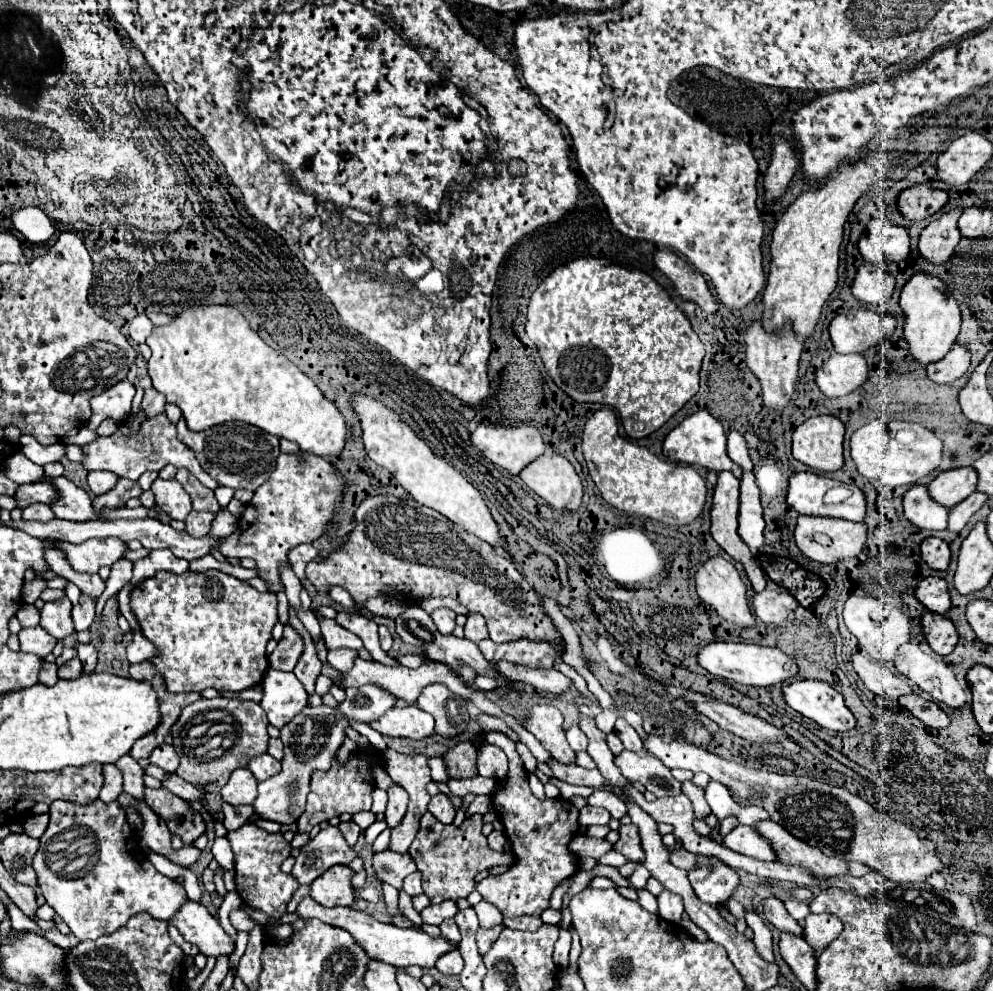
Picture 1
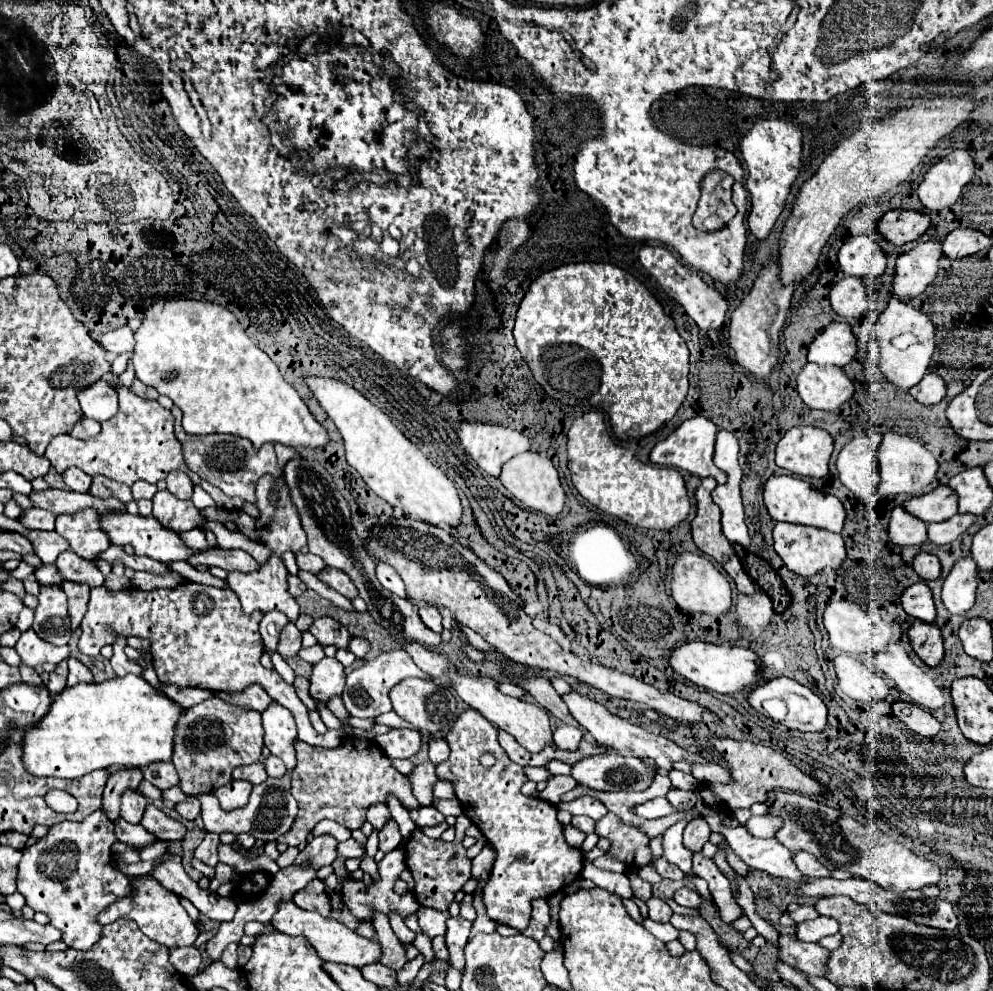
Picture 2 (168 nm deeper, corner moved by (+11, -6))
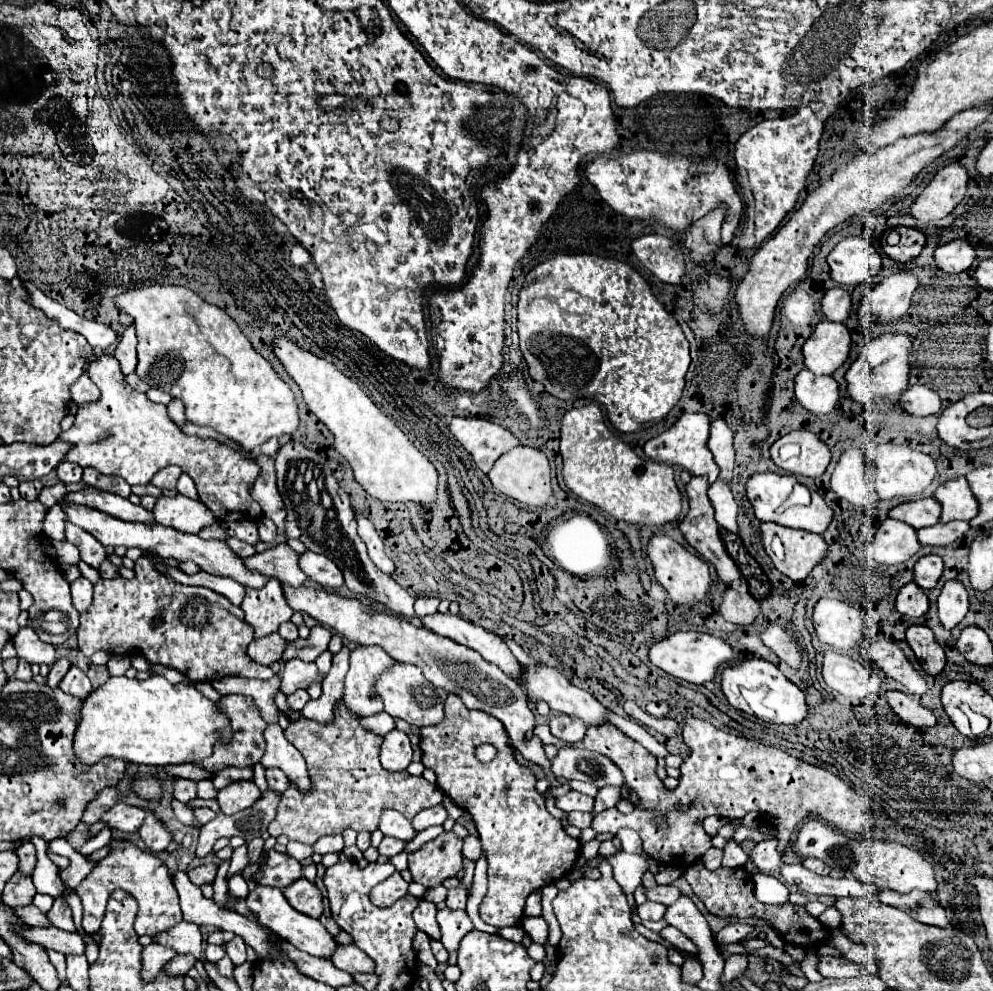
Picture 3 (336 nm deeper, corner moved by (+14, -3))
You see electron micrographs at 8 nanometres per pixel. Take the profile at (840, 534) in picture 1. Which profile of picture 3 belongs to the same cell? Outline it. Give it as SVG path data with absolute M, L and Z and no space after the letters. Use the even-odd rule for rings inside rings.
M762 523L762 543L774 567L794 581L804 581L810 571L828 555L828 543L822 535L782 527L778 523ZM778 537L784 545L784 557L772 551L772 539Z

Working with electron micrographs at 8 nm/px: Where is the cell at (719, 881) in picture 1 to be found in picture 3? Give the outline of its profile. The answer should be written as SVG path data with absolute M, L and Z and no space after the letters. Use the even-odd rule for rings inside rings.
M658 885L654 889L646 889L646 897L650 901L672 905L672 901L678 901L678 897L682 897L682 891L674 885Z

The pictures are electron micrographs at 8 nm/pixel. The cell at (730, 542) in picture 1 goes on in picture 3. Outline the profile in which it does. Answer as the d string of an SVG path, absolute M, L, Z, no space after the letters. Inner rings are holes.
M692 477L690 483L686 485L686 493L688 493L688 499L690 499L690 511L688 515L684 517L684 521L680 523L680 531L684 533L684 539L688 541L688 545L692 545L706 561L710 561L714 567L716 567L716 573L718 577L730 585L734 581L740 581L742 575L734 563L734 559L728 555L722 539L720 539L720 531L718 531L718 523L714 519L714 509L710 505L710 499L706 495L708 491L708 479L706 477Z

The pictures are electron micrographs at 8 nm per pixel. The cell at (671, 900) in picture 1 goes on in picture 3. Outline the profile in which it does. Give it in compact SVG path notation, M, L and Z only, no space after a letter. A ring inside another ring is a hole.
M646 901L638 907L638 915L640 919L650 919L650 921L660 921L664 919L664 913L666 913L666 907L662 903L652 903L652 901Z

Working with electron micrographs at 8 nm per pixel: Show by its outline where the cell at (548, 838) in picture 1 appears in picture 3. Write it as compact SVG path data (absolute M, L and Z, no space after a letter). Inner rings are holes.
M448 695L444 705L446 719L440 725L422 727L422 741L420 747L424 751L422 763L430 767L436 773L438 787L452 797L452 801L472 815L482 849L488 859L488 891L484 901L480 903L480 917L484 923L494 927L506 927L506 925L520 925L522 923L522 911L524 901L528 893L538 891L550 883L556 883L566 873L570 873L576 867L576 861L580 857L580 841L566 835L560 819L552 817L546 811L544 797L536 793L534 783L536 777L532 771L528 771L524 765L520 765L514 759L514 751L508 747L508 735L498 719L492 715L486 715L482 711L470 711L464 707L462 699L456 695ZM482 743L492 743L498 749L498 755L490 763L480 763L474 755L474 747Z

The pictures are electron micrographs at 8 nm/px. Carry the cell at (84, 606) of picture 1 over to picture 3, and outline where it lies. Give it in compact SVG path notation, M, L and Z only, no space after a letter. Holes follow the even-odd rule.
M78 577L72 583L72 605L78 613L84 613L92 605L92 583L84 577Z

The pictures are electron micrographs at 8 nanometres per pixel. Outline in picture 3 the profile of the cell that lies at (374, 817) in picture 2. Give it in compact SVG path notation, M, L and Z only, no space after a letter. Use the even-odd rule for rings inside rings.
M392 809L382 811L380 831L384 835L390 835L390 837L396 837L396 839L402 839L402 841L408 841L408 839L414 837L412 823L406 817L402 817L398 811L392 811Z

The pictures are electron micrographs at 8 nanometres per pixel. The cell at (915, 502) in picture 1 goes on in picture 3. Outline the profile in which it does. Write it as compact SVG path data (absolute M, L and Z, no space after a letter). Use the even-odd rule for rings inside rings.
M886 519L872 539L870 549L866 549L866 559L884 563L884 565L898 565L910 559L920 549L920 541L916 537L914 527L906 525L904 521Z

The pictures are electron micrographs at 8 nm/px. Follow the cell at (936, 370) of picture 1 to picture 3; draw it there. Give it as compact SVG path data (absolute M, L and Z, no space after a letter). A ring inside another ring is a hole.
M912 385L910 389L906 389L900 397L900 405L902 409L906 409L906 413L920 417L942 411L942 399L926 385Z

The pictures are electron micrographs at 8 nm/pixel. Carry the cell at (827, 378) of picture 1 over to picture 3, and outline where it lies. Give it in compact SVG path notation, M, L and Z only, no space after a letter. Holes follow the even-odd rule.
M802 369L796 375L796 399L800 405L812 413L830 413L838 401L840 391L832 375L814 375L808 369Z

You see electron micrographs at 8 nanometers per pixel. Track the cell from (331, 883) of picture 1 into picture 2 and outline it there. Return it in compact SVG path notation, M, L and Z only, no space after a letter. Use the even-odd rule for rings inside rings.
M319 878L311 880L303 890L299 890L293 896L293 902L303 910L319 912L321 916L329 916L329 912L331 912L331 904L329 904L329 896L325 892L325 884Z

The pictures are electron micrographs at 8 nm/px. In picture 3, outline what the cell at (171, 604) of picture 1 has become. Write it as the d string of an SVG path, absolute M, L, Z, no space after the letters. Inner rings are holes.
M140 557L136 561L136 577L132 581L126 581L122 577L116 579L100 579L94 583L94 601L86 613L80 615L80 627L78 627L78 647L86 657L92 657L92 653L106 649L110 653L132 653L142 651L142 655L152 661L160 663L164 667L172 667L180 671L184 677L188 677L192 683L200 681L218 681L222 677L254 677L254 679L270 679L276 673L252 661L246 653L248 643L254 639L254 631L244 621L244 613L240 607L230 605L226 597L220 593L214 593L206 587L186 587L180 583L174 583L172 579L166 579L162 573L154 569L146 557ZM162 615L162 625L154 627L152 619Z

